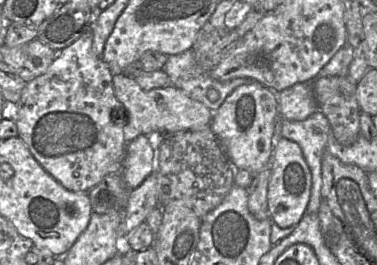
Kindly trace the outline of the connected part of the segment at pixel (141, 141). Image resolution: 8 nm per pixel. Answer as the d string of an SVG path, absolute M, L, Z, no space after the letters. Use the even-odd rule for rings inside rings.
M147 136L129 142L120 175L129 189L135 189L155 171L155 150Z

